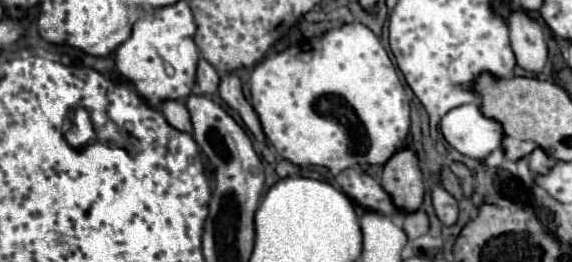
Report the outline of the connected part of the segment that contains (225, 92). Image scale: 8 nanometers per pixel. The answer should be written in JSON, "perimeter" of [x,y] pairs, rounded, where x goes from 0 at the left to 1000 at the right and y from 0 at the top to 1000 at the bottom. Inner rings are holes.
{"perimeter":[[[395,282],[388,290],[388,313],[385,313],[385,374],[420,435],[420,450],[427,458],[430,489],[444,511],[444,527],[451,542],[465,542],[465,511],[458,496],[458,473],[451,458],[451,435],[444,427],[441,397],[427,374],[423,359],[423,321],[420,305],[409,290],[409,282]]]}

